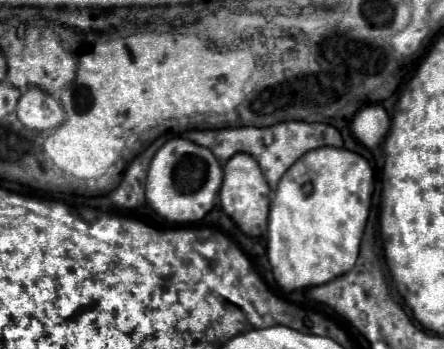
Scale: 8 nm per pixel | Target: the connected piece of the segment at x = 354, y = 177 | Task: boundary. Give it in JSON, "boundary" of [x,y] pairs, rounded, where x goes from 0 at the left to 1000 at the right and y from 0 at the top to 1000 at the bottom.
{"boundary":[[[777,424],[696,430],[637,499],[610,573],[601,734],[615,791],[642,837],[732,814],[800,762],[836,550],[831,464]]]}

